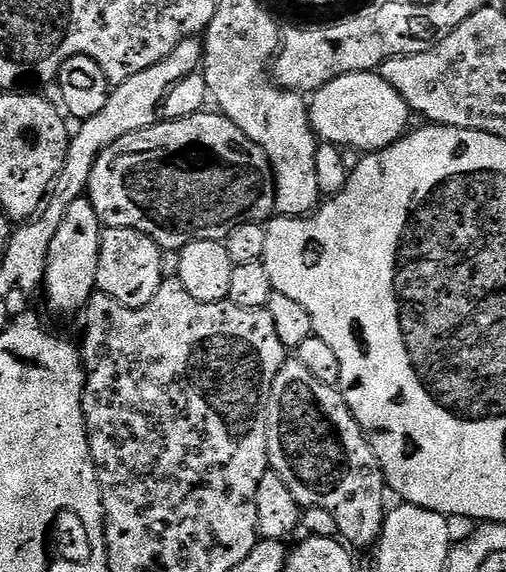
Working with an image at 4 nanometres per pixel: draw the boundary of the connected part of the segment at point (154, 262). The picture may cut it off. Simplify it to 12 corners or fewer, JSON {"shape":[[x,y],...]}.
{"shape":[[129,228],[100,234],[96,287],[141,308],[164,284],[162,249]]}

